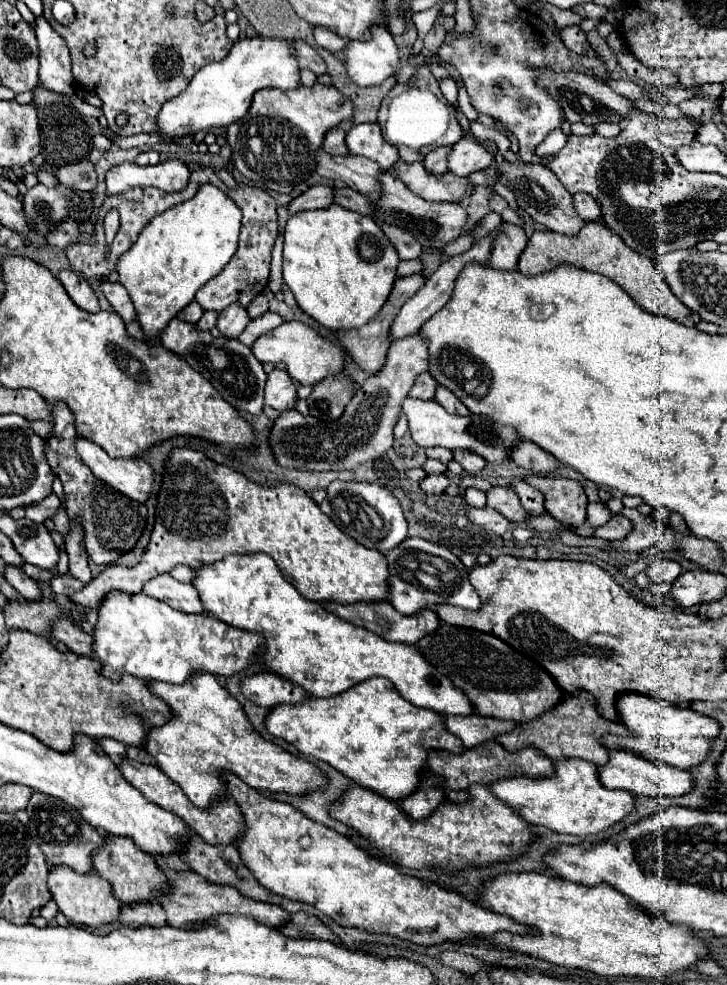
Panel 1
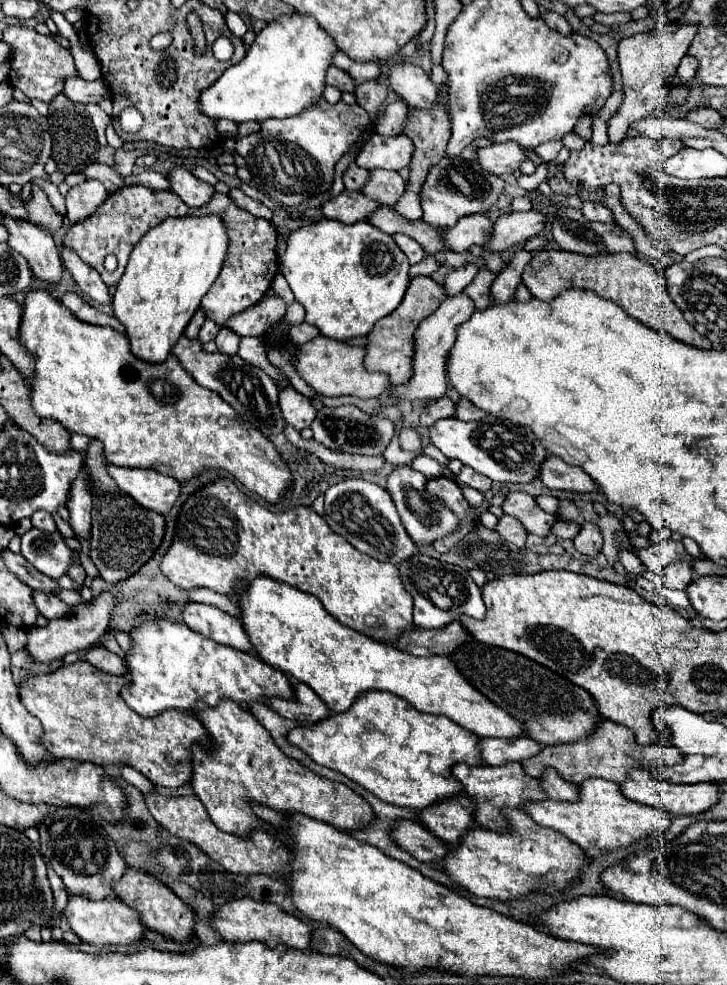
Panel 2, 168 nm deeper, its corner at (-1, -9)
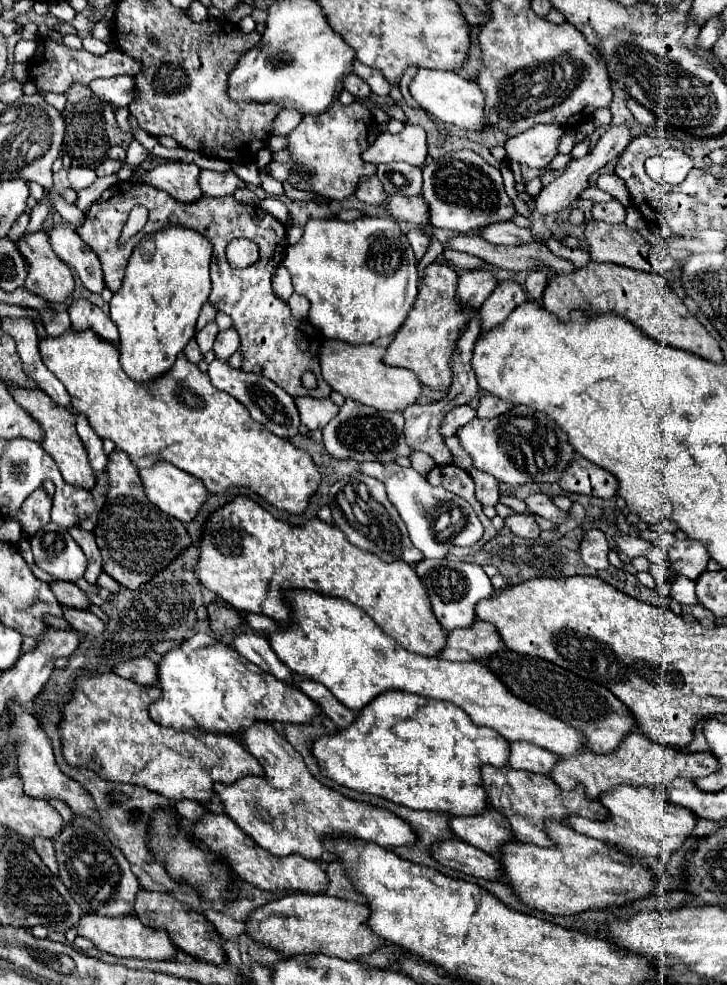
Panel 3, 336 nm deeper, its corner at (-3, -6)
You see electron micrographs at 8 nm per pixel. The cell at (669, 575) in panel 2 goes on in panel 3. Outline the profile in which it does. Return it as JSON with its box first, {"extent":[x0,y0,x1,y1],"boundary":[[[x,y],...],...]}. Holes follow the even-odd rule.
{"extent":[640,530,710,580],"boundary":[[[644,530],[640,534],[642,538],[650,540],[650,542],[656,542],[660,544],[668,556],[670,556],[670,562],[674,566],[674,570],[690,580],[696,580],[708,566],[708,560],[710,560],[710,554],[706,550],[704,544],[700,544],[698,540],[676,540],[672,534],[658,534],[654,530]]]}

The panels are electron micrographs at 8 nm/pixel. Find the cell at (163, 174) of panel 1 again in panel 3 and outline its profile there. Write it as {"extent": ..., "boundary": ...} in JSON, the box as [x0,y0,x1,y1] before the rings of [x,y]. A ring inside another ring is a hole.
{"extent":[200,170,246,196],"boundary":[[[202,170],[200,186],[202,186],[202,192],[210,194],[210,196],[232,196],[238,188],[246,188],[246,182],[242,178],[238,178],[232,170],[228,170],[228,172]]]}

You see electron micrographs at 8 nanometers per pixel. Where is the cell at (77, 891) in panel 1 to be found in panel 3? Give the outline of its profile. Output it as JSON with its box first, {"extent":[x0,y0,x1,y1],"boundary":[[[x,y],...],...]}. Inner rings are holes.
{"extent":[76,914,178,960],"boundary":[[[86,914],[76,926],[78,934],[88,938],[102,952],[114,954],[118,958],[142,958],[142,960],[174,960],[178,948],[170,942],[170,936],[164,930],[152,930],[142,926],[138,916],[126,918],[106,918],[98,914]]]}

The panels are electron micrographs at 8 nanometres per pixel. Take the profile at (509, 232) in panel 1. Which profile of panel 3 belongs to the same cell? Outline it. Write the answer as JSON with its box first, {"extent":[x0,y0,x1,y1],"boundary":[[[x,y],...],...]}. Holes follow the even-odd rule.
{"extent":[480,282,526,334],"boundary":[[[500,282],[480,308],[480,334],[486,334],[488,330],[500,326],[510,316],[510,312],[524,302],[526,294],[516,282]]]}

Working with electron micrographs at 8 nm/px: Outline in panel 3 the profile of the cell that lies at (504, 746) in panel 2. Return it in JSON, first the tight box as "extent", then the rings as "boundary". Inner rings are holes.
{"extent":[510,742,558,776],"boundary":[[[512,742],[510,752],[510,766],[514,770],[526,770],[542,776],[550,776],[554,764],[558,762],[558,756],[552,752],[546,752],[546,748],[528,744],[528,742]]]}

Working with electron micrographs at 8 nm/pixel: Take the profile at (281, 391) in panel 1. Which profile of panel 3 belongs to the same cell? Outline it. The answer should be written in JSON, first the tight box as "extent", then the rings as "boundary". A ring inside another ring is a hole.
{"extent":[296,396,340,430],"boundary":[[[310,396],[298,398],[296,406],[300,412],[300,420],[308,430],[322,430],[340,410],[330,398],[310,398]]]}

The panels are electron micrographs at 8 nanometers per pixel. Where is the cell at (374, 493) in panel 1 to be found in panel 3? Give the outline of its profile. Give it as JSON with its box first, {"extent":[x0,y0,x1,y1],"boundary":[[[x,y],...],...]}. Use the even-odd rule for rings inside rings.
{"extent":[328,474,424,564],"boundary":[[[350,474],[342,476],[332,488],[330,488],[330,502],[328,502],[336,526],[346,534],[346,538],[376,556],[380,556],[384,562],[404,560],[408,564],[418,564],[424,560],[424,554],[414,548],[406,534],[406,524],[402,522],[398,510],[392,506],[392,502],[386,496],[386,488],[376,478],[364,476],[364,474]]]}

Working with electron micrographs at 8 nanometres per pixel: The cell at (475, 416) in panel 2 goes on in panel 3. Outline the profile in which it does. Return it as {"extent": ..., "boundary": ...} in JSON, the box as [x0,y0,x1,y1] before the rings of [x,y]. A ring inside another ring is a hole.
{"extent":[478,394,514,418],"boundary":[[[484,394],[478,404],[478,418],[494,418],[494,416],[500,416],[500,414],[512,410],[512,408],[514,408],[512,402],[494,398],[492,394]]]}

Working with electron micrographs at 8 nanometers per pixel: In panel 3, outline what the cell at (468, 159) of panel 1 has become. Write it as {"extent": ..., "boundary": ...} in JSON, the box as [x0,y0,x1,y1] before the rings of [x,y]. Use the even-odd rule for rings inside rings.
{"extent":[506,124,566,168],"boundary":[[[556,124],[532,126],[506,142],[506,156],[508,160],[526,164],[530,168],[548,168],[552,158],[558,154],[560,138],[566,132],[566,126]]]}

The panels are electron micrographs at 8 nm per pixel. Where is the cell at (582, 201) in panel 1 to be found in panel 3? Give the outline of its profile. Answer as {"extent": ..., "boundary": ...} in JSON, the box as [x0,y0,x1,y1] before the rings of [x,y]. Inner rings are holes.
{"extent":[592,200,626,224],"boundary":[[[612,200],[608,204],[594,204],[592,216],[594,220],[602,220],[606,224],[620,224],[626,218],[626,208],[618,200]]]}

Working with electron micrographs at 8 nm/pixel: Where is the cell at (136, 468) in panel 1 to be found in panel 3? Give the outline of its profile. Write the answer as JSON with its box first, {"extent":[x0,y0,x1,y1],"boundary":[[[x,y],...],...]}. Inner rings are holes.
{"extent":[140,462,208,522],"boundary":[[[158,462],[158,466],[140,470],[140,478],[144,482],[144,490],[146,490],[148,498],[162,512],[178,518],[180,522],[192,522],[196,518],[198,510],[202,508],[202,504],[208,500],[208,490],[200,478],[196,478],[184,470],[178,470],[176,466],[170,466],[168,462]]]}

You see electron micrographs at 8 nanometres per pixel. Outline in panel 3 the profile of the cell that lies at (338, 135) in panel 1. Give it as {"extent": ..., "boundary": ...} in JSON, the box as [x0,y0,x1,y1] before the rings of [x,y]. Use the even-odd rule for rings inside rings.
{"extent":[356,176,388,206],"boundary":[[[370,176],[370,178],[362,178],[362,182],[356,190],[356,198],[366,204],[372,204],[372,206],[386,206],[388,194],[384,192],[380,180],[376,176]]]}

